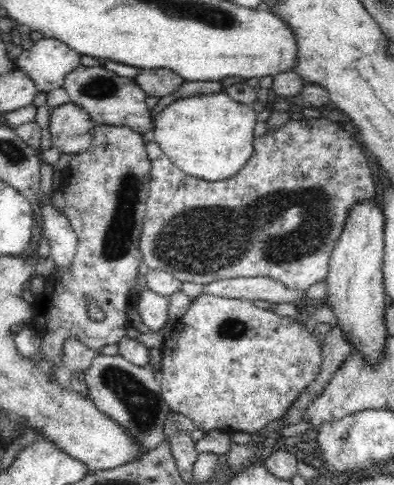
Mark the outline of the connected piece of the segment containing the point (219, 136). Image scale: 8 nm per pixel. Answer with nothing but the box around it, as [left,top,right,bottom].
[149,91,257,182]

